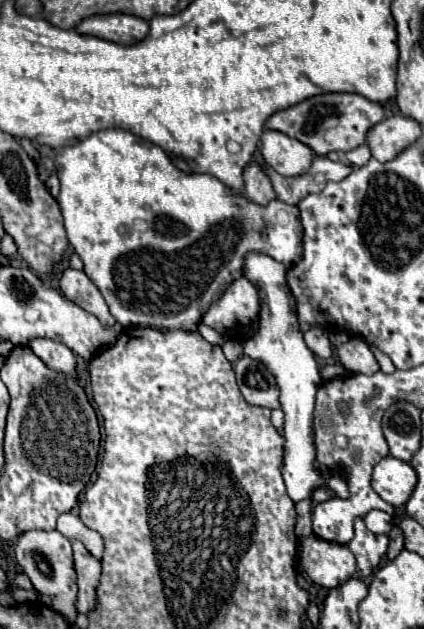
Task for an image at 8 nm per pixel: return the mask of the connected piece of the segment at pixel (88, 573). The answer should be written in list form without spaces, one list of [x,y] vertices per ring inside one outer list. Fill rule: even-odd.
[[[72,541],[74,551],[74,569],[78,575],[78,597],[76,597],[76,609],[80,613],[88,613],[92,607],[96,607],[96,587],[100,581],[100,561],[94,559],[82,541]]]

